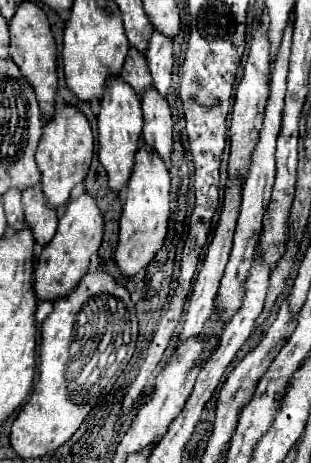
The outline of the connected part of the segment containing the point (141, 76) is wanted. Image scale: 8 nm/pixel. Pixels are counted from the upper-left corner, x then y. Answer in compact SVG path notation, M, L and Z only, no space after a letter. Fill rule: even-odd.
M133 45L129 47L129 53L125 57L125 63L123 63L123 69L121 69L121 77L135 89L137 95L141 95L147 87L153 85L149 67L147 67L147 59Z

